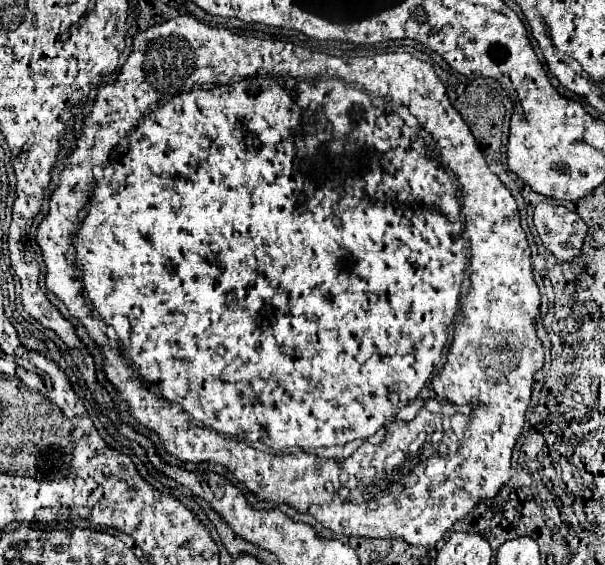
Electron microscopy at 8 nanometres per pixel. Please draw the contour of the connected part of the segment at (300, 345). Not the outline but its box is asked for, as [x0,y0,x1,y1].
[27,16,543,546]

